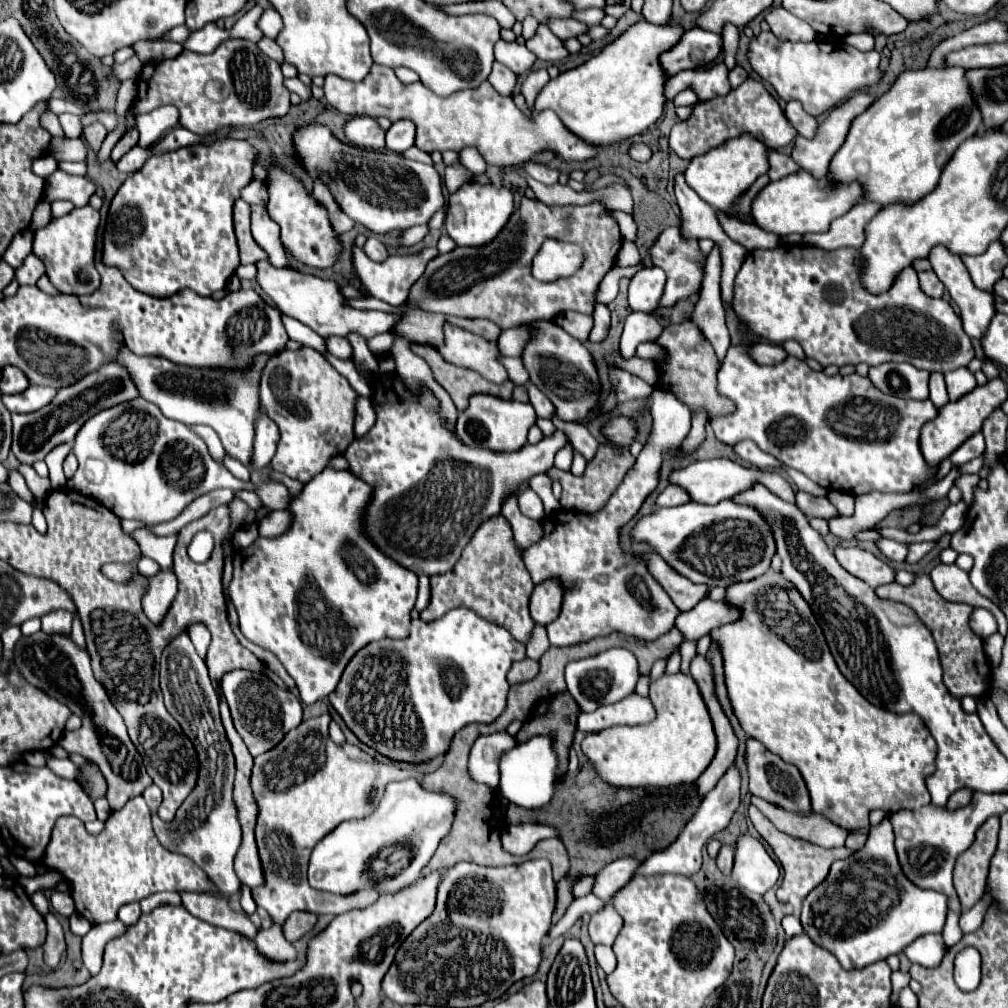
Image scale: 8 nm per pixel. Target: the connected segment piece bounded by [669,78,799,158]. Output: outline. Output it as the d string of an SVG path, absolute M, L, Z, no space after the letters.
M747 78L729 96L715 96L711 100L697 102L691 116L673 126L669 146L679 158L693 158L701 152L707 152L715 144L721 144L723 140L739 136L741 132L751 132L773 150L789 146L799 136L799 132L791 126L791 122L779 108L777 100L767 92L767 88L759 80Z

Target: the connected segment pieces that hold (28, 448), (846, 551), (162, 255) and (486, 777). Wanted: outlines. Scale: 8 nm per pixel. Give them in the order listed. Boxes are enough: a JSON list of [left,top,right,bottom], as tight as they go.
[[11,362,139,466],[835,546,895,588],[101,140,255,298],[469,732,515,788]]

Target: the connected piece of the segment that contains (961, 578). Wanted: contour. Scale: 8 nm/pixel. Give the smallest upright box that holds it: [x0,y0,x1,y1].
[931,564,1007,636]

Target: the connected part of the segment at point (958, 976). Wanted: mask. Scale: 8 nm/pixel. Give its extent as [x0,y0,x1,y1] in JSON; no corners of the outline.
[954,947,981,992]

